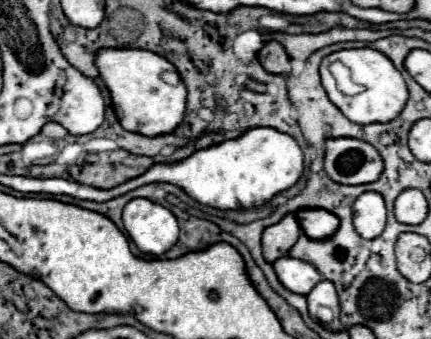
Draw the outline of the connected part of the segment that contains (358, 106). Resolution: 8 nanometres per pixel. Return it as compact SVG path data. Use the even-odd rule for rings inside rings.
M372 48L340 50L340 52L328 54L328 56L322 60L322 64L320 64L320 76L322 76L322 86L324 86L330 102L332 102L334 106L338 106L340 112L342 112L348 120L352 120L352 122L356 122L356 124L388 122L388 120L396 118L396 116L402 112L402 108L404 108L404 104L406 104L406 100L408 100L408 88L406 88L406 82L404 82L402 74L394 68L394 64L390 62L388 56L384 56L382 52L372 50ZM334 60L340 60L340 62L344 62L344 64L350 68L352 80L354 80L356 84L362 84L362 86L366 88L366 90L364 90L366 94L362 92L362 94L350 98L350 96L344 96L344 94L338 90L334 76L332 76L330 70L328 70L328 66L330 66Z

